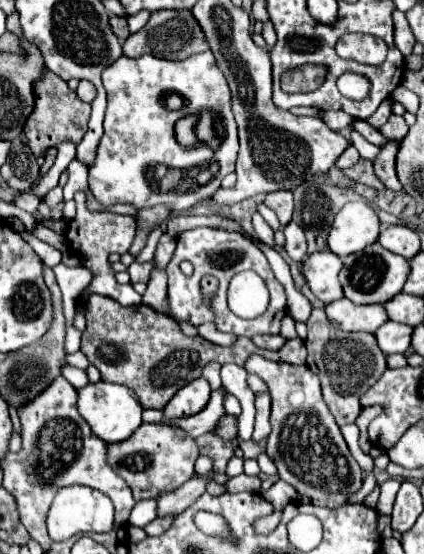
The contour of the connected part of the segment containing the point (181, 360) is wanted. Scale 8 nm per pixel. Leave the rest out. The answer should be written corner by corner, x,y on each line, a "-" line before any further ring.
97,294
91,296
85,318
87,328
83,332
81,352
93,366
99,368
101,380
119,382
135,390
143,408
163,410
179,388
201,376
203,366
209,362
235,362
243,366
247,356
253,352
287,364
305,364
307,358
307,350
299,338
287,340
285,346
277,352
261,350
249,338
237,338
233,346
217,346
203,340
201,336
185,336
175,320
171,320
167,314
159,314
153,308
147,308
145,304
121,306
119,302

